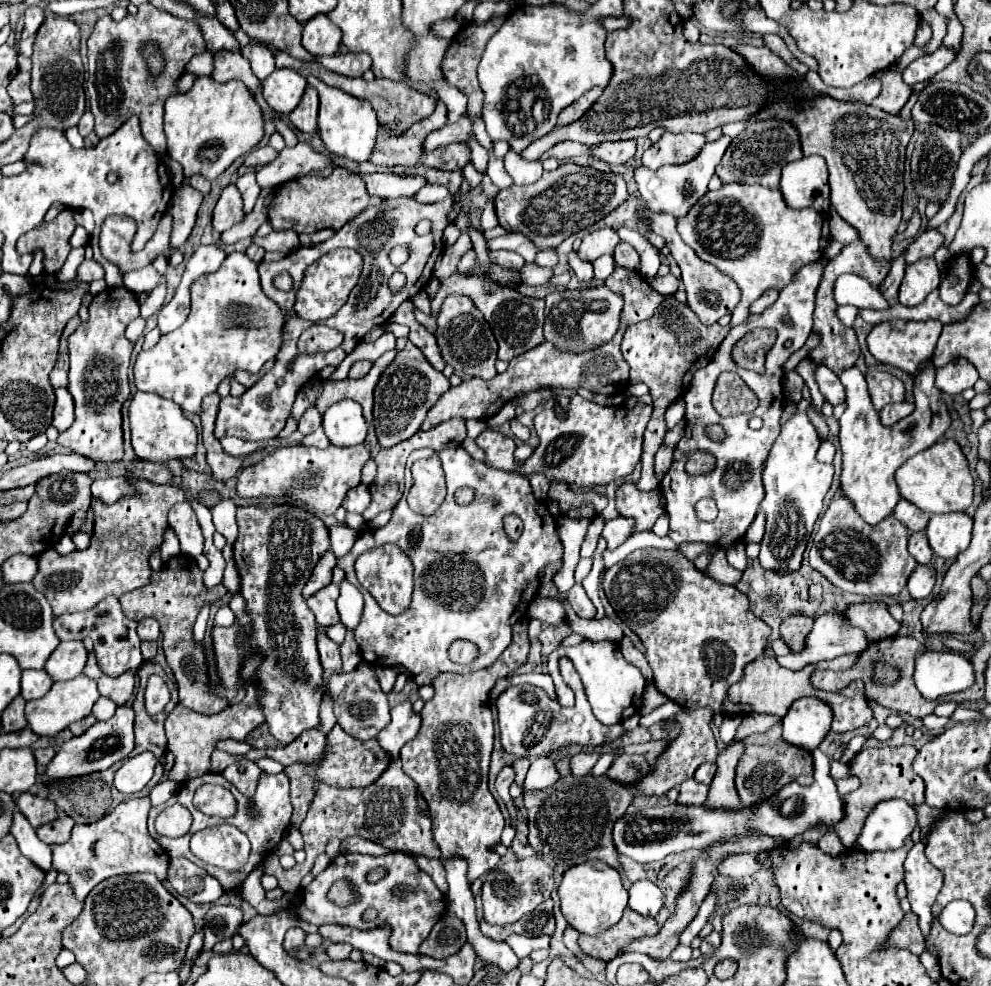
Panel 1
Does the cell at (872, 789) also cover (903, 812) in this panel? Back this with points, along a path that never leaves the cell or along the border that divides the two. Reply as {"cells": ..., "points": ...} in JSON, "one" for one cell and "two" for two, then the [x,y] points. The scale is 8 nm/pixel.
{"cells":"two","points":[[856,841],[861,834],[865,821],[879,803],[899,798],[915,806]]}

